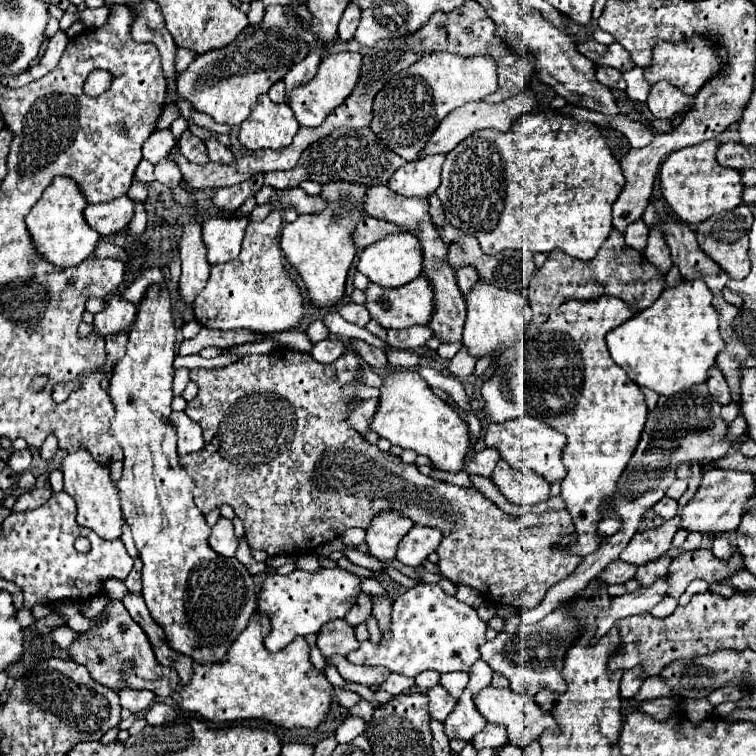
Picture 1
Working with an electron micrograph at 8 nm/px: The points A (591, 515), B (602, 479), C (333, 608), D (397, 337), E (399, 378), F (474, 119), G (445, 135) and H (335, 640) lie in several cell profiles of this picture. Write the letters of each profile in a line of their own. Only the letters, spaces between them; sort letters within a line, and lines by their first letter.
A B
C
D
E
F G
H

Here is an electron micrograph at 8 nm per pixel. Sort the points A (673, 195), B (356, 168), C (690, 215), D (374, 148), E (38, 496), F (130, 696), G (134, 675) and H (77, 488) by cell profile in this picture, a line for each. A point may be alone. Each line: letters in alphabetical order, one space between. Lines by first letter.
A C
B D
E
F
G
H

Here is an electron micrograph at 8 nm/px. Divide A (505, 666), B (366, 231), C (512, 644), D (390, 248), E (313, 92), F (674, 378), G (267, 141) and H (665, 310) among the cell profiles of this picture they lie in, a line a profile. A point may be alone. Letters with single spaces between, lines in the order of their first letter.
A C
B
D
E
F H
G

